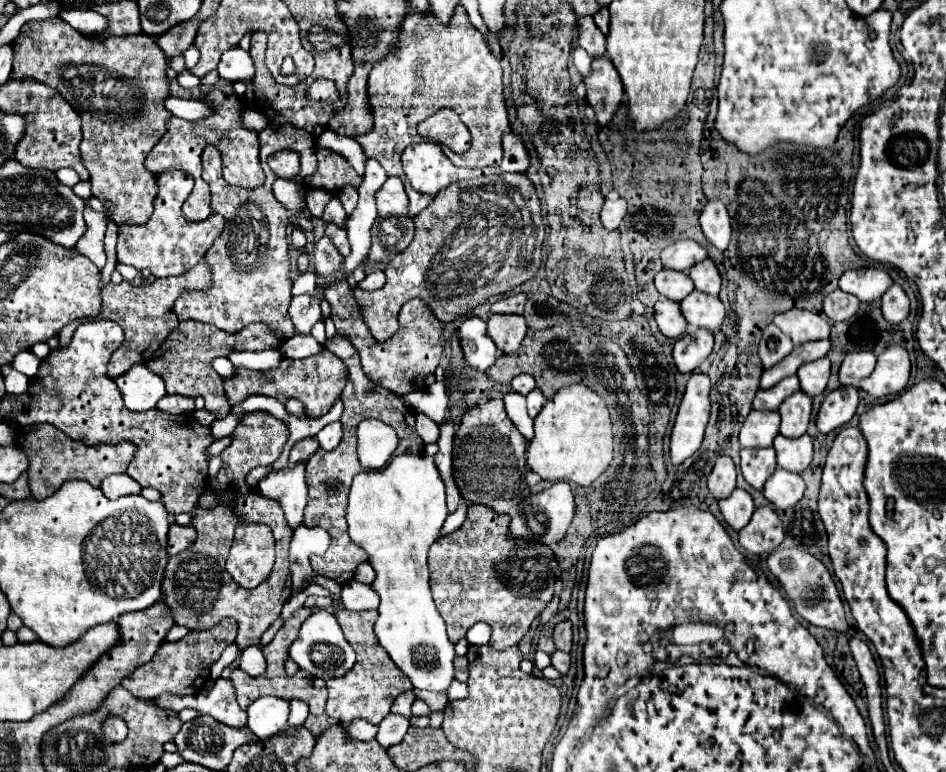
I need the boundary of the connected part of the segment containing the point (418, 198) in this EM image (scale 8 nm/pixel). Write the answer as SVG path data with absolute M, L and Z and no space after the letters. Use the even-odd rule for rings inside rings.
M404 181L404 189L406 189L406 193L408 193L408 213L418 215L418 213L432 201L432 197L424 197L422 193L414 191L414 189L408 185L408 181Z

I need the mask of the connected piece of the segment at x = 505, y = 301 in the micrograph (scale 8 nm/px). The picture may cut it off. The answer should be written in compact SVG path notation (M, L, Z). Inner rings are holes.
M516 293L516 295L506 295L502 299L498 299L492 305L492 313L522 313L524 311L524 303L526 303L526 295L524 293Z

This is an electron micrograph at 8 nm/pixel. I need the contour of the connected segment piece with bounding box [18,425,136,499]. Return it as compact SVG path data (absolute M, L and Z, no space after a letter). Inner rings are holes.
M34 425L28 427L18 441L18 447L26 453L28 457L28 483L34 499L46 499L50 497L64 481L70 479L82 479L88 481L94 487L100 487L102 479L112 475L112 473L126 473L128 463L132 461L132 455L136 455L136 445L130 441L122 441L116 445L100 443L86 447L80 441L72 441L70 437L62 435L58 429L52 425Z

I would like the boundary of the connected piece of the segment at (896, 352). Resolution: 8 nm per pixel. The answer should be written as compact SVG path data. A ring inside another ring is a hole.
M890 345L876 363L876 369L870 377L858 383L860 389L872 397L898 395L906 389L910 379L910 357L908 351L900 345Z

